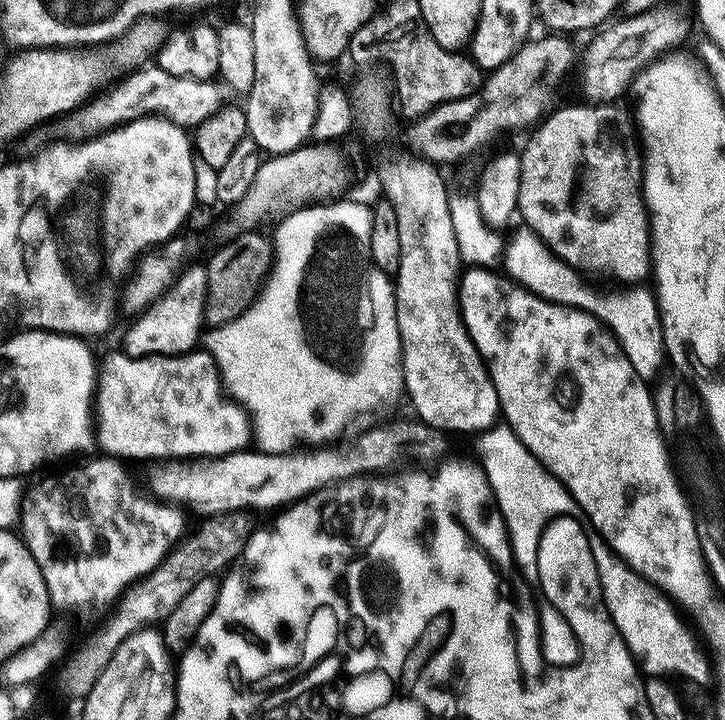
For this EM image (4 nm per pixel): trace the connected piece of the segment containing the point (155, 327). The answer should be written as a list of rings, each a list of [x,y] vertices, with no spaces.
[[[185,267],[163,295],[143,309],[145,311],[128,328],[122,351],[127,356],[183,356],[195,349],[202,340],[205,327],[207,267]]]

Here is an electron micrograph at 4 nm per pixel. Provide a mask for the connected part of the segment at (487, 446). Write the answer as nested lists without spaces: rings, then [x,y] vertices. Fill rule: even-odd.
[[[500,422],[495,426],[488,428],[485,432],[479,433],[475,437],[476,448],[480,451],[479,463],[482,465],[485,478],[488,485],[492,488],[492,495],[496,498],[496,505],[504,519],[504,525],[508,529],[508,542],[512,546],[512,558],[520,556],[520,540],[538,540],[536,532],[542,534],[548,524],[553,523],[557,518],[564,516],[579,517],[581,511],[574,502],[574,498],[564,489],[562,482],[554,474],[550,474],[546,470],[546,466],[542,466],[542,462],[538,462],[538,458],[534,458],[534,454],[530,454],[530,450],[526,450],[526,446],[507,424]]]

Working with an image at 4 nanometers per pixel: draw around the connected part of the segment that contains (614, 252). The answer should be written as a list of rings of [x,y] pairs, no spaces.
[[[583,102],[584,104],[572,104],[569,108],[559,107],[556,111],[544,117],[539,124],[531,129],[528,141],[524,144],[524,152],[520,157],[520,185],[518,186],[518,209],[519,219],[535,234],[543,244],[547,244],[553,255],[559,260],[564,260],[573,270],[584,272],[609,272],[616,280],[625,280],[628,286],[637,282],[647,281],[652,267],[652,230],[648,207],[644,205],[644,161],[642,159],[642,144],[638,139],[638,128],[633,117],[628,116],[622,109],[616,108],[612,102]]]

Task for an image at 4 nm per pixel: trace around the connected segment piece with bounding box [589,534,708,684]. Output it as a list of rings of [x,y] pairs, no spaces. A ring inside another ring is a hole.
[[[589,535],[590,550],[593,551],[597,564],[601,593],[604,596],[605,608],[613,620],[617,633],[625,640],[633,661],[652,678],[673,678],[685,676],[696,684],[704,684],[708,680],[708,672],[704,667],[708,660],[696,641],[696,636],[684,625],[682,617],[676,613],[677,605],[665,596],[656,585],[646,577],[640,576],[631,566],[615,555],[602,537]]]

